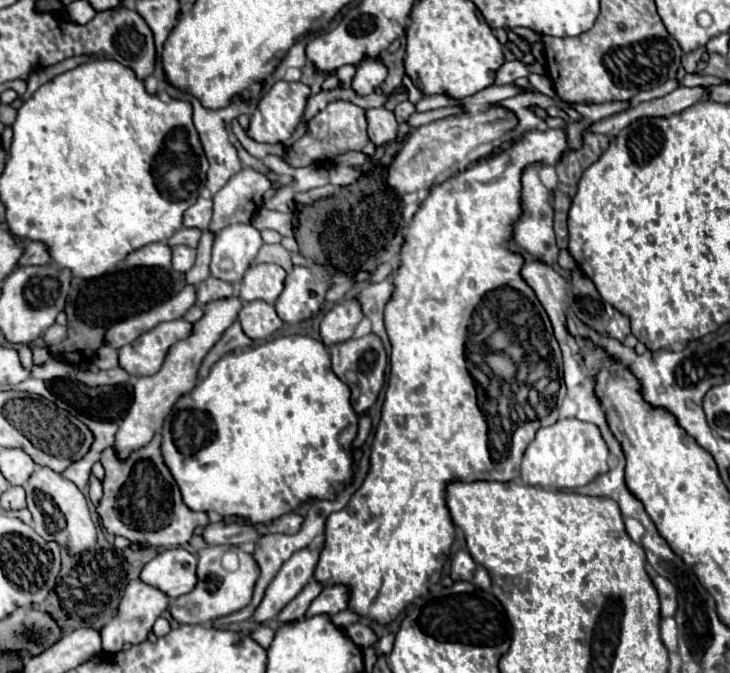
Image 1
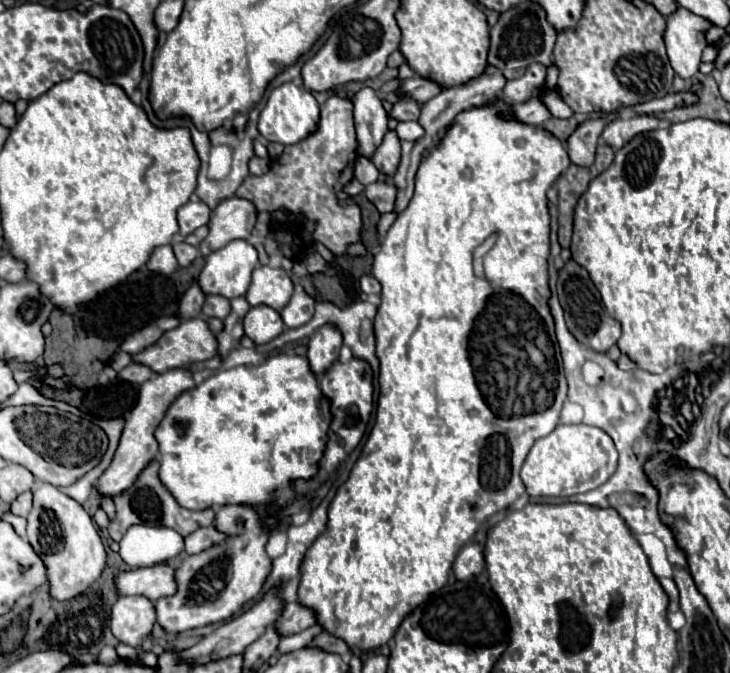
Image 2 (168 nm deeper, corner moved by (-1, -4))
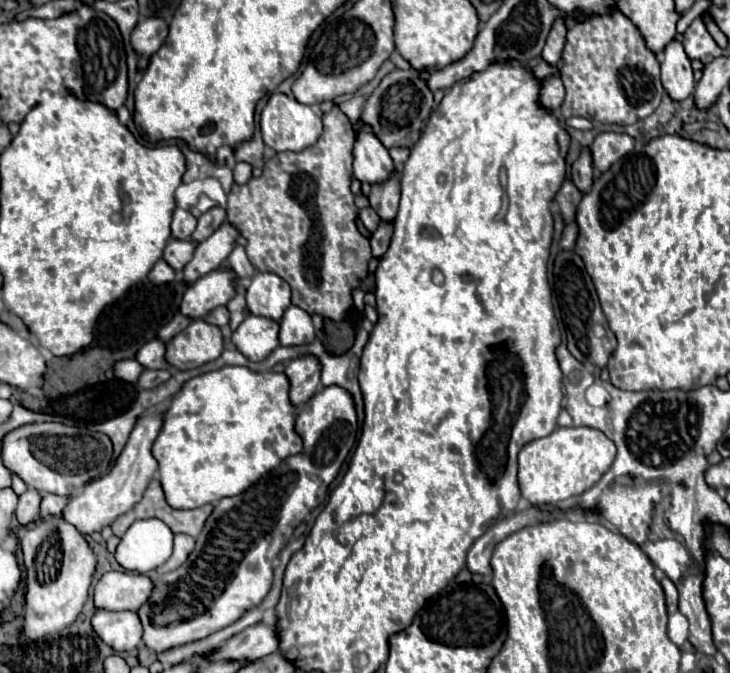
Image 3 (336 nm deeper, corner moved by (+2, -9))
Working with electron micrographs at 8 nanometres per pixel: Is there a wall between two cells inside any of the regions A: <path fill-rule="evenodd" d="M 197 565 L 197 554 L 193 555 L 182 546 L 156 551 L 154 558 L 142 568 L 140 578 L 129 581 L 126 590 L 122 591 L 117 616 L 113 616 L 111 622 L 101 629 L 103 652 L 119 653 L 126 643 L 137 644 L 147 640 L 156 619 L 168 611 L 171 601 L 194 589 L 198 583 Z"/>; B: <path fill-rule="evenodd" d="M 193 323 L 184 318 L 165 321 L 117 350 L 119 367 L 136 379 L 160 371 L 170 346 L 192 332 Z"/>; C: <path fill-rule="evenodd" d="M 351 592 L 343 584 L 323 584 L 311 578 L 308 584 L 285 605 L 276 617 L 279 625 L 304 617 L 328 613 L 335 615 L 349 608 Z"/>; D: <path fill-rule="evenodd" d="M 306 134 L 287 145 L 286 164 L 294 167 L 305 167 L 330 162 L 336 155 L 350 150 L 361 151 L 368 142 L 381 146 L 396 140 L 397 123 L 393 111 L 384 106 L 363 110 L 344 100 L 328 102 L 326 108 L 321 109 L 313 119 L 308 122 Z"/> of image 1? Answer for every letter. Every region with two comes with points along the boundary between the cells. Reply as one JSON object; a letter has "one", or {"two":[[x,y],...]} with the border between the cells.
{"A":{"two":[[139,579],[159,588],[171,600]]},"B":"one","C":{"two":[[325,584],[323,589],[310,602],[305,616]]},"D":{"two":[[365,110],[366,131],[370,140]]}}

